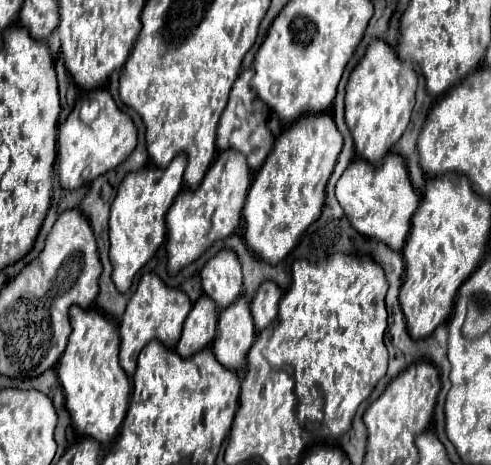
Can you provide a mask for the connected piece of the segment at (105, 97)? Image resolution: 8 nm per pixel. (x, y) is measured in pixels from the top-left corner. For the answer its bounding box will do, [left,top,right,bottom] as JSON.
[57,90,137,188]

